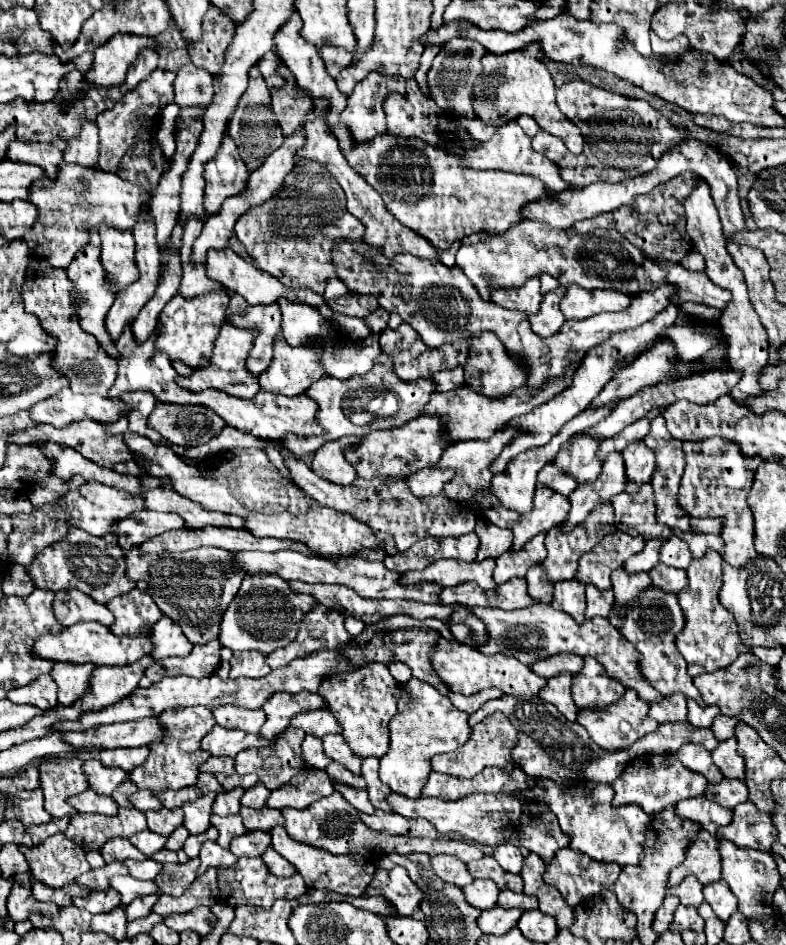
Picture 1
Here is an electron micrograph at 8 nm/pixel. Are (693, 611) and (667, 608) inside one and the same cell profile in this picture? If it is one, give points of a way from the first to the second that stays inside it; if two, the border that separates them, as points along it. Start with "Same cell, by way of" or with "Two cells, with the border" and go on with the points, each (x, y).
Two cells, with the border (677, 595), (681, 613), (684, 615), (684, 627), (676, 636), (675, 643), (676, 648), (687, 662), (688, 674), (693, 677)

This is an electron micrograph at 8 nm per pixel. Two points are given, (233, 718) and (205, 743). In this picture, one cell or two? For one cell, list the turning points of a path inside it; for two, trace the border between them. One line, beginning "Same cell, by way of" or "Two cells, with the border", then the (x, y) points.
Two cells, with the border (217, 723), (220, 726), (223, 726), (224, 728), (229, 728), (232, 730), (241, 730), (248, 734), (259, 734)

